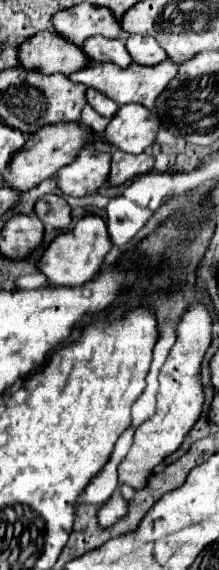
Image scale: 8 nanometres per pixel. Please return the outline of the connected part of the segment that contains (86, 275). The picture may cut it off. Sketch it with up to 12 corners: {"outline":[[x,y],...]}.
{"outline":[[86,214],[46,248],[52,286],[92,280],[112,250],[106,222]]}

